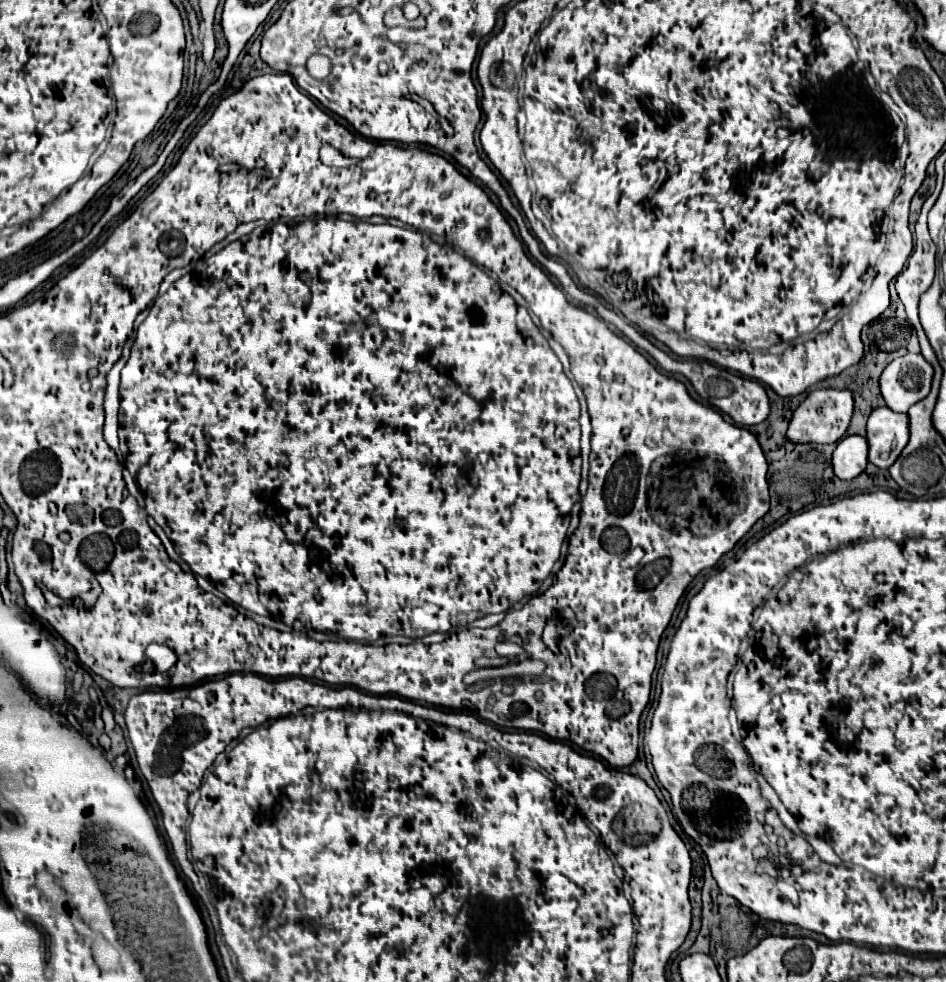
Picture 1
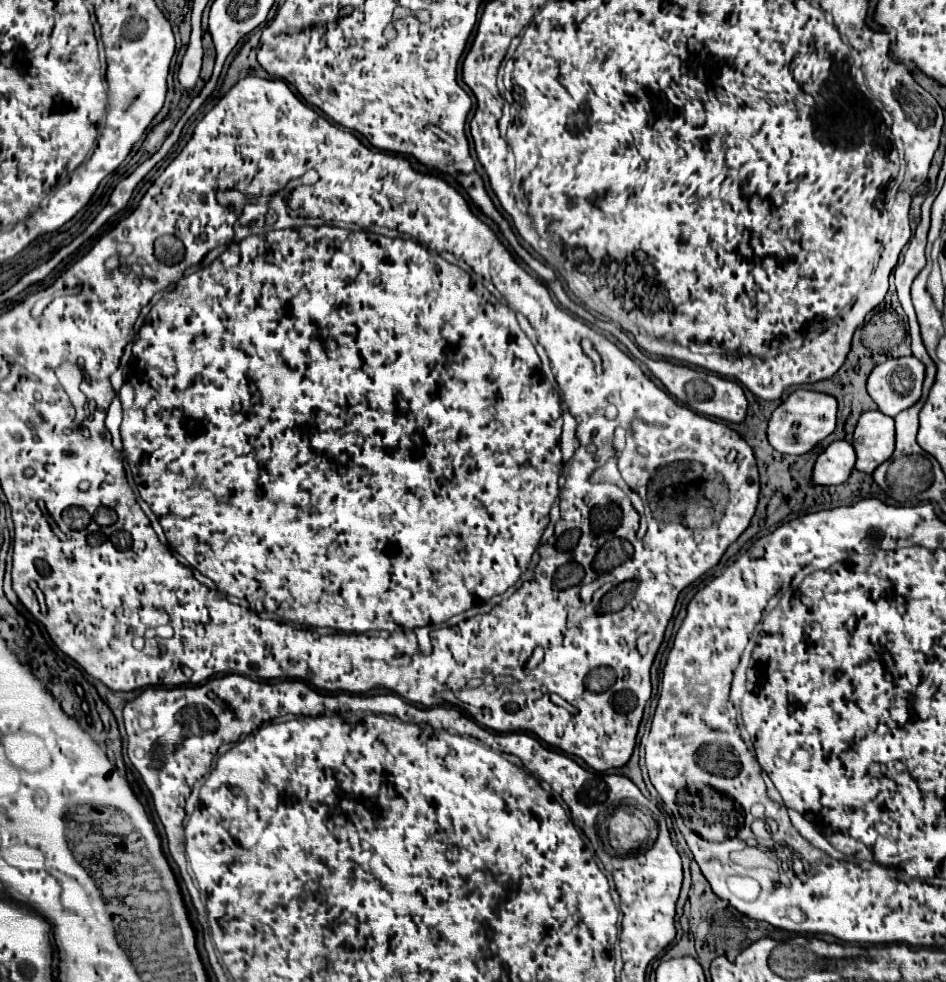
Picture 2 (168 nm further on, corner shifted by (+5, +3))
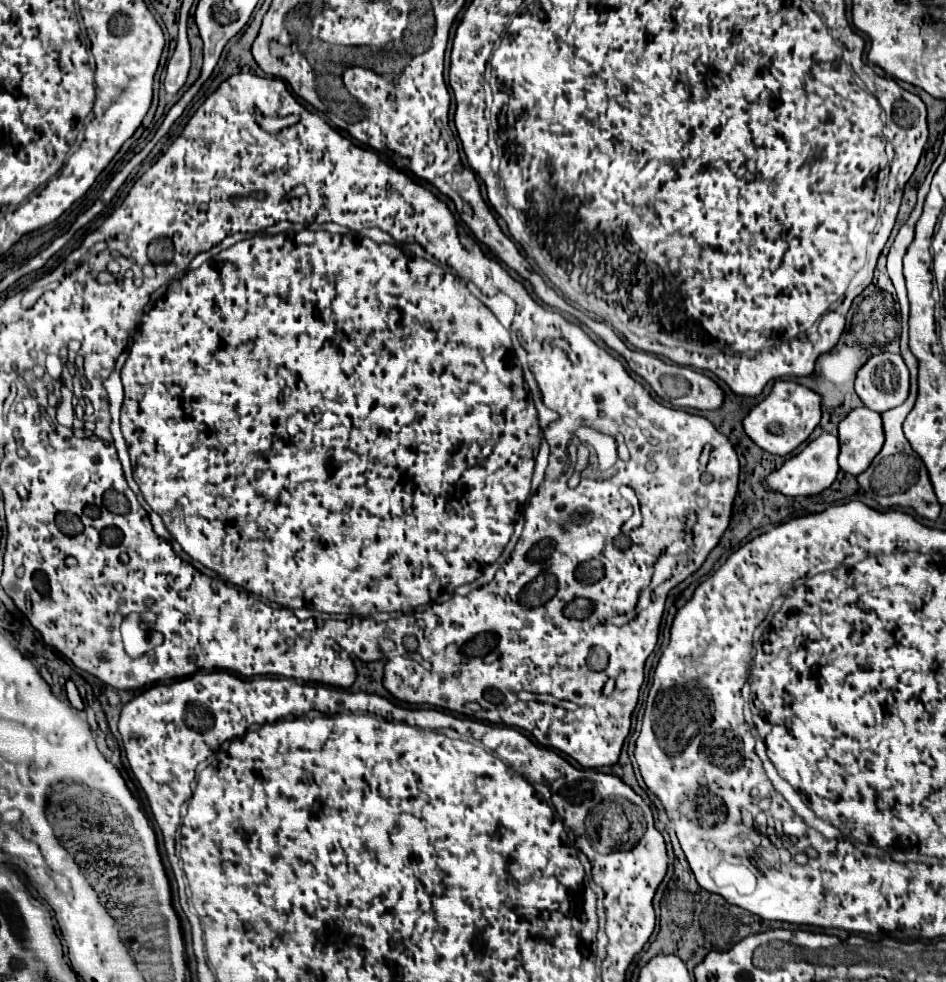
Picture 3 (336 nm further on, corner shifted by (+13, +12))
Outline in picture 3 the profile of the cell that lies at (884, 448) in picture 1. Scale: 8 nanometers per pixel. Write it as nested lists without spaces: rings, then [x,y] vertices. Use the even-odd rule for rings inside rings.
[[[866,406],[856,408],[840,422],[838,432],[840,468],[854,476],[862,474],[884,444],[884,428],[880,414],[872,412]]]

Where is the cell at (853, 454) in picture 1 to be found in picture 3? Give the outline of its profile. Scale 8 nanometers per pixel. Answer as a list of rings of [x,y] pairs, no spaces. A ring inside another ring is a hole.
[[[822,434],[820,438],[808,442],[808,446],[792,456],[790,460],[784,462],[784,466],[776,472],[772,472],[766,480],[766,488],[770,490],[778,490],[786,496],[812,496],[812,494],[820,494],[822,490],[826,490],[834,480],[836,474],[840,470],[838,466],[838,454],[840,454],[840,446],[838,446],[838,438],[832,434]]]

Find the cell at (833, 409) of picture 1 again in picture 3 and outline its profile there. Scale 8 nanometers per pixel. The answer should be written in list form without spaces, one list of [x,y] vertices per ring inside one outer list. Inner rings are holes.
[[[778,380],[770,396],[748,412],[748,416],[744,418],[744,430],[762,450],[784,456],[794,448],[798,448],[804,440],[808,440],[808,436],[820,424],[822,418],[820,404],[822,404],[822,396],[816,394],[814,390],[792,380]]]

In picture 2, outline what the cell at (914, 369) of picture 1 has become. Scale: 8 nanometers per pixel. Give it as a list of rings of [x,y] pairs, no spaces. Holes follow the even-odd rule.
[[[900,357],[900,359],[888,359],[880,365],[876,365],[868,377],[868,393],[878,405],[878,411],[896,417],[900,411],[912,407],[920,399],[922,391],[922,381],[924,381],[924,365],[916,361],[916,357]]]

